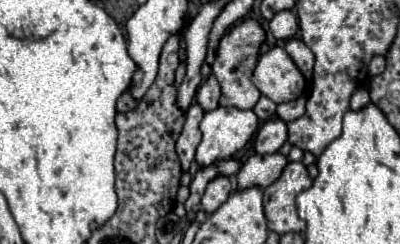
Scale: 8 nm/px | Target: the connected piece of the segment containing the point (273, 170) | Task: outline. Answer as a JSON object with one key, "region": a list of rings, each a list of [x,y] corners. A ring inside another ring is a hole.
{"region":[[[274,153],[274,155],[252,155],[240,169],[238,177],[238,187],[246,189],[252,185],[258,187],[268,187],[270,183],[274,183],[284,167],[288,163],[288,157],[284,157],[282,153]]]}

